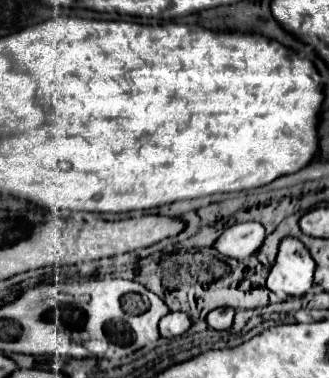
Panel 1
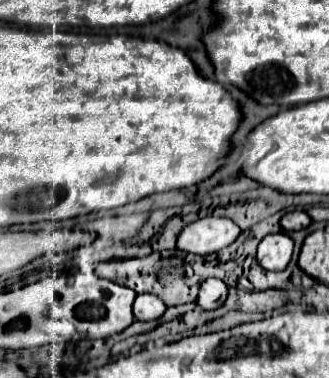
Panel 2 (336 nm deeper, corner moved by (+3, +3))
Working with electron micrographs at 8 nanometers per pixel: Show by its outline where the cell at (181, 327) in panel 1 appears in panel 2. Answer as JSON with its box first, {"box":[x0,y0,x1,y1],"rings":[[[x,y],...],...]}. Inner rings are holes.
{"box":[133,293,165,321],"rings":[[[143,293],[135,299],[133,303],[133,315],[137,321],[153,321],[153,319],[159,319],[163,313],[165,313],[165,303],[155,297],[155,295],[149,295],[149,293]]]}

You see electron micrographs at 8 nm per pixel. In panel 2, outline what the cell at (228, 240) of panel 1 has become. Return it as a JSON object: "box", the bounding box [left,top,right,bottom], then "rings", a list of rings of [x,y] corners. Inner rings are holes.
{"box":[177,217,241,255],"rings":[[[203,217],[199,221],[189,223],[177,237],[177,249],[195,253],[195,255],[211,255],[225,247],[229,247],[241,229],[237,223],[225,217]]]}

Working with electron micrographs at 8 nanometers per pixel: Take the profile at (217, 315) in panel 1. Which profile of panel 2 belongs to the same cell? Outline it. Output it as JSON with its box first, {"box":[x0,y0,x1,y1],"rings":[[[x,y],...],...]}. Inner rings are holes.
{"box":[197,279,227,311],"rings":[[[205,279],[201,283],[201,291],[197,297],[197,303],[205,311],[219,309],[227,299],[227,285],[221,279]]]}

